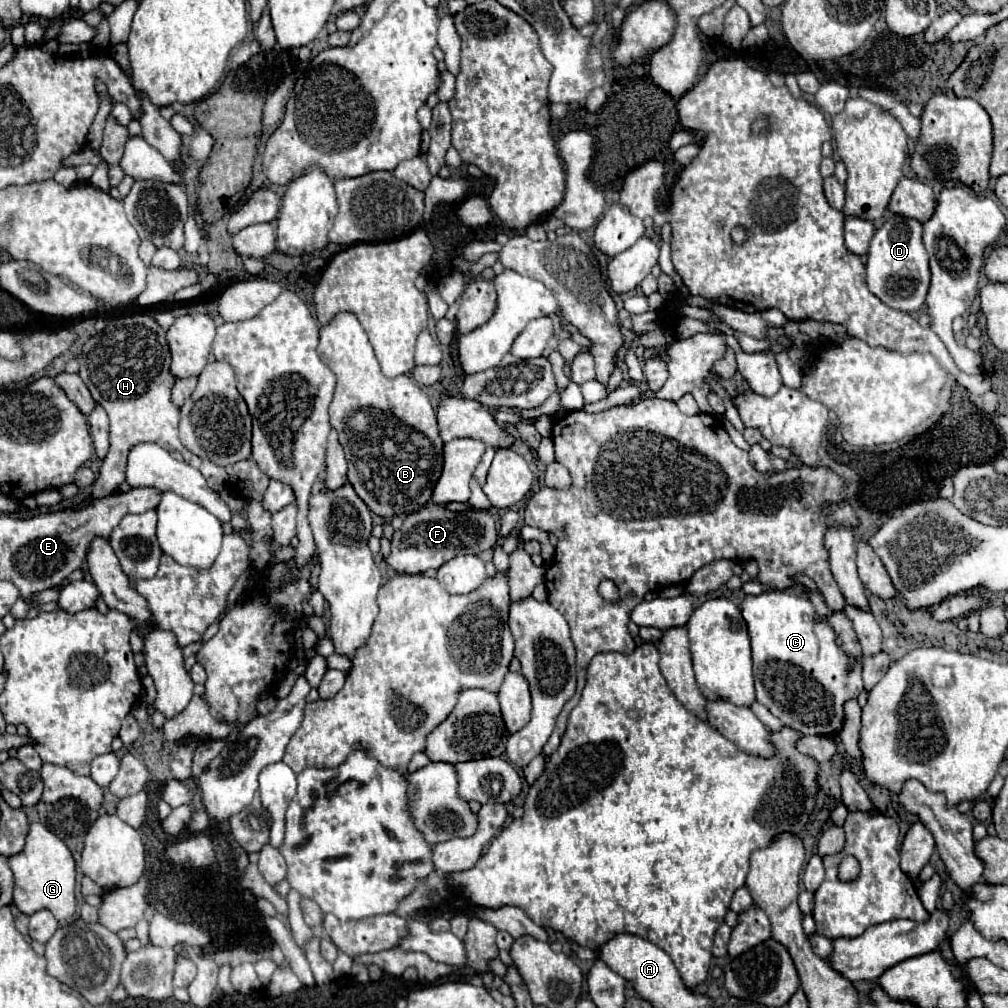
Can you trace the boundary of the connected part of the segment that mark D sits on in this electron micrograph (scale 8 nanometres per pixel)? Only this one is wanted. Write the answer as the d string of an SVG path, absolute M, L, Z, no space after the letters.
M905 216L887 218L871 238L867 252L867 286L887 306L901 312L919 312L929 290L929 256L921 242L921 222Z

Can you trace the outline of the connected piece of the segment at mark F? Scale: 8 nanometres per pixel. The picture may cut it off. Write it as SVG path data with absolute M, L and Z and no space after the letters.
M425 506L405 518L403 528L393 534L391 554L387 564L397 572L419 574L429 568L439 568L457 554L481 554L497 544L495 520L487 510L469 510L465 514L453 514L443 506Z

